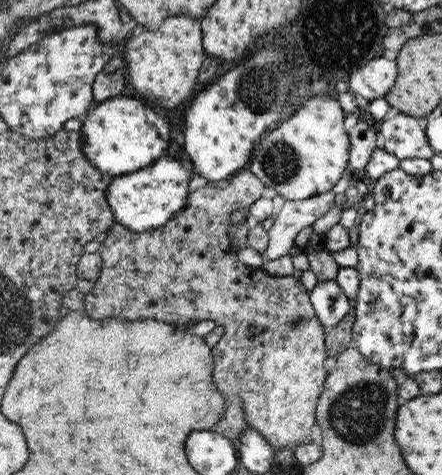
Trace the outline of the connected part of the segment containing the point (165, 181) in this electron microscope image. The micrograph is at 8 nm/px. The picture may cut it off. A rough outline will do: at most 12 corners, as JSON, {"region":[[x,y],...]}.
{"region":[[166,156],[113,178],[120,225],[155,230],[186,206],[192,176]]}

